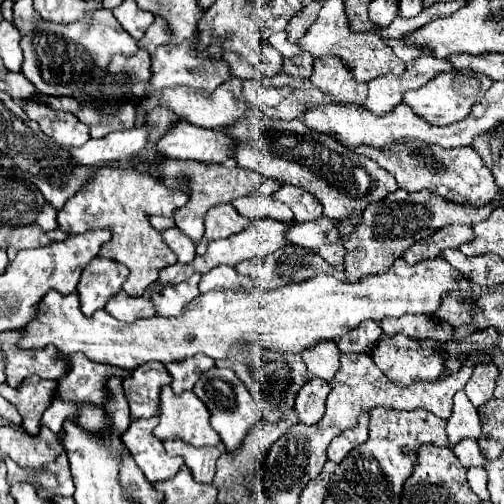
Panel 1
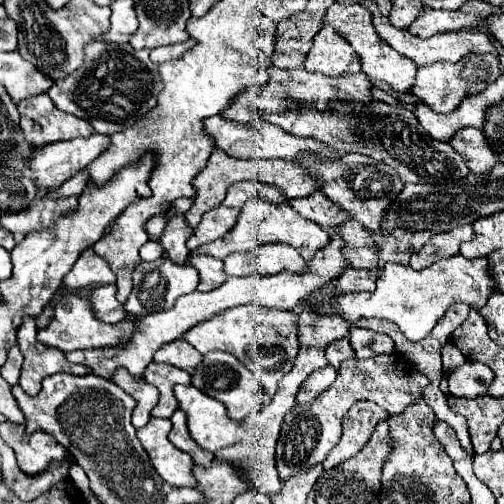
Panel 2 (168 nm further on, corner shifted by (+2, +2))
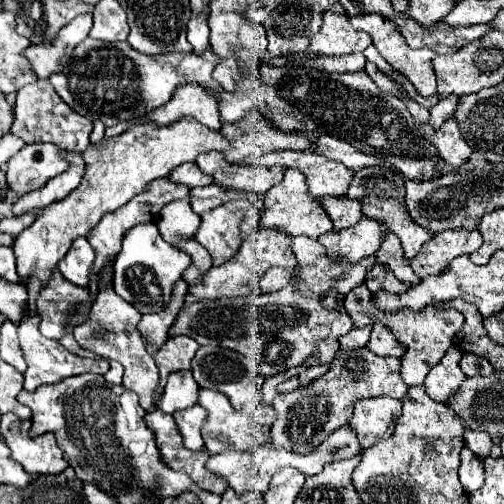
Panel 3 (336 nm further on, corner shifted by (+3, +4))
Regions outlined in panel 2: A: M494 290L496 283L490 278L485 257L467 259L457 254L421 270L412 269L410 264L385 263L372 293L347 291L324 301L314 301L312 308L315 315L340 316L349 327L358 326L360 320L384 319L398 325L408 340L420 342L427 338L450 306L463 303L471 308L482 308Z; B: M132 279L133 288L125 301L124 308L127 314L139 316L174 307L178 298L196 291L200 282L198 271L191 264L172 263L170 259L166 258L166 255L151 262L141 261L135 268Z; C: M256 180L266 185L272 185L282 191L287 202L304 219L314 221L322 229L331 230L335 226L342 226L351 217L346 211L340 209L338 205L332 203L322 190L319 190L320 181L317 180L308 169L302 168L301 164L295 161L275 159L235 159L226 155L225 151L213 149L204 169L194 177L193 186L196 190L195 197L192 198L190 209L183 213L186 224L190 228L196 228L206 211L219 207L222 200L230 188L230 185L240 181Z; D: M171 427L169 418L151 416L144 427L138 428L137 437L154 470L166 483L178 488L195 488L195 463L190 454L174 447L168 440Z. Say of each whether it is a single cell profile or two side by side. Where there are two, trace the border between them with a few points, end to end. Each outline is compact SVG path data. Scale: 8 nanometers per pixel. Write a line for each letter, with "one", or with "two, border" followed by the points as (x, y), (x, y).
A: one
B: one
C: two, border (318, 190), (314, 190), (305, 196), (287, 199)
D: one

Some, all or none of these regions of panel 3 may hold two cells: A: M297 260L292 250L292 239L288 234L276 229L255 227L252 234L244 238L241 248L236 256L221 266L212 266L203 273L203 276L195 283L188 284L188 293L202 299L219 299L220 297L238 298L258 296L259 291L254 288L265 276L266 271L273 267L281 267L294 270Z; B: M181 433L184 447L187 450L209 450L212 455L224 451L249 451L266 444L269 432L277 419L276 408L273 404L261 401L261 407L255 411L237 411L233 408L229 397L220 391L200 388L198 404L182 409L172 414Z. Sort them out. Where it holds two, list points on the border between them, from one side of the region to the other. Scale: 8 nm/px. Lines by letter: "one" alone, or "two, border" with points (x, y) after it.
A: one
B: two, border (198, 404), (207, 413), (205, 422), (200, 430), (205, 448)

